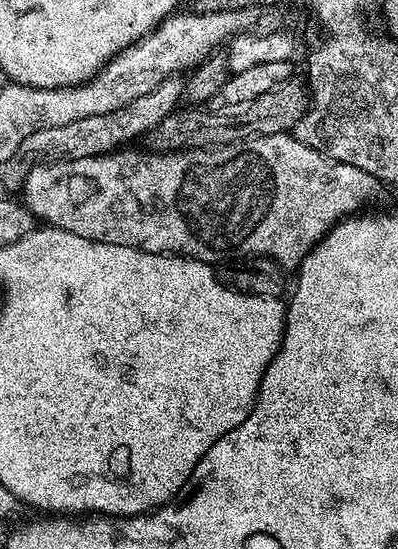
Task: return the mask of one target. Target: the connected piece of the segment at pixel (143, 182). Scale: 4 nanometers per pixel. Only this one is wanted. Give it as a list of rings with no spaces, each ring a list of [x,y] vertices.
[[[283,132],[282,134],[270,134],[269,136],[249,136],[247,140],[237,140],[234,144],[226,144],[223,146],[213,146],[207,148],[194,148],[182,152],[153,152],[151,150],[143,150],[144,152],[128,152],[132,150],[117,150],[109,152],[103,156],[87,156],[86,158],[78,158],[77,160],[54,160],[47,164],[35,164],[30,170],[30,174],[26,178],[24,187],[22,189],[22,203],[37,221],[43,222],[45,225],[61,228],[63,232],[70,234],[78,234],[87,240],[93,240],[99,244],[113,244],[114,246],[130,246],[137,248],[143,252],[152,252],[155,256],[186,256],[190,260],[203,260],[205,264],[213,266],[219,265],[225,260],[243,260],[246,256],[269,256],[272,260],[276,260],[280,267],[285,270],[295,269],[306,258],[306,254],[310,254],[310,250],[317,242],[329,232],[335,224],[342,220],[347,220],[349,216],[355,216],[361,211],[360,208],[367,200],[376,200],[380,196],[380,188],[382,189],[382,182],[378,178],[374,178],[370,174],[366,174],[366,170],[358,170],[358,166],[350,166],[346,162],[338,162],[337,160],[330,160],[318,150],[314,150],[310,146],[306,146],[302,142],[298,142],[295,134]]]

